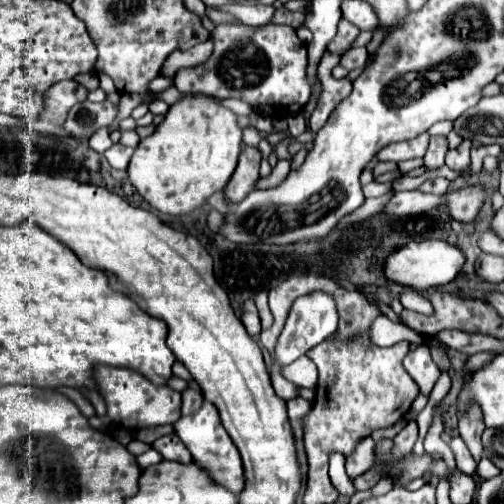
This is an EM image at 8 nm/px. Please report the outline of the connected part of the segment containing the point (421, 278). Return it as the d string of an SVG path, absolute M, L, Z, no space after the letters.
M426 239L426 241L408 243L406 247L394 251L394 255L388 255L386 263L382 267L382 275L388 281L398 283L402 287L410 287L414 291L424 291L430 287L442 287L442 285L450 283L462 271L462 263L464 263L464 255L458 247L452 247L444 241Z

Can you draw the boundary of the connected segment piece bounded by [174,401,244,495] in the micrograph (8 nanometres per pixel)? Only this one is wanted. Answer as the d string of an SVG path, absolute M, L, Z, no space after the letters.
M204 401L202 407L200 407L200 411L192 413L188 417L180 417L174 423L174 431L184 441L184 445L188 447L188 451L192 453L194 465L202 467L214 479L214 483L218 483L218 485L234 491L234 495L240 495L240 491L244 489L242 459L240 459L240 453L238 453L236 445L232 443L230 435L226 433L226 429L220 423L218 409L210 401Z

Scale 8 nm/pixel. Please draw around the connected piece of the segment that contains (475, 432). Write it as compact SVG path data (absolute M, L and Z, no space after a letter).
M470 411L470 415L458 415L458 431L460 437L464 439L464 443L468 445L470 453L474 455L476 461L480 461L482 455L482 431L486 429L486 425L482 423L482 415L478 415L478 411Z

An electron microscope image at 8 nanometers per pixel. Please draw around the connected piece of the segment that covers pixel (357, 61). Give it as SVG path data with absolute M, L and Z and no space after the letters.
M354 47L354 49L350 49L350 51L346 51L346 53L342 55L340 65L346 67L348 71L354 71L354 69L364 67L366 59L368 59L368 51L366 51L366 47Z

